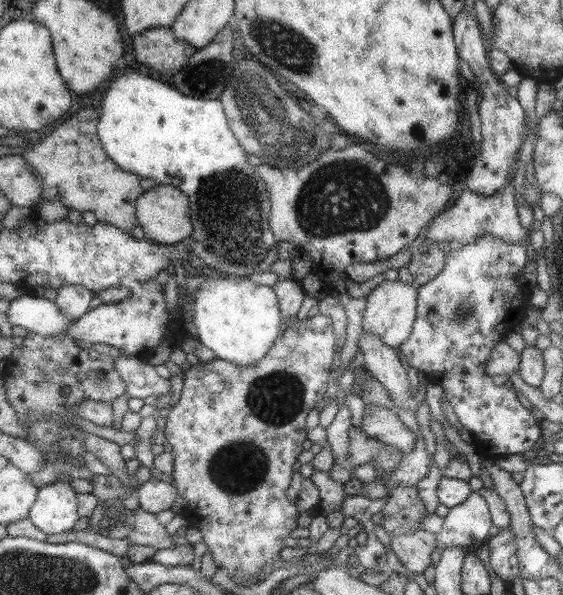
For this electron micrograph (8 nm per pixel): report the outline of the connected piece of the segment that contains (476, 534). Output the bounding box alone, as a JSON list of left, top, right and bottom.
[435,491,491,550]

